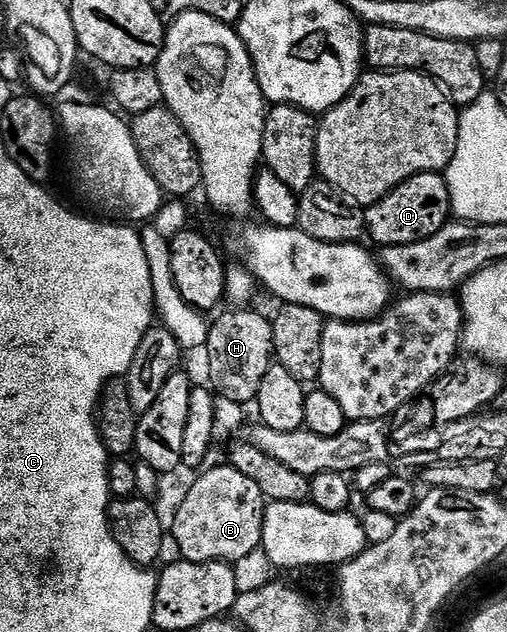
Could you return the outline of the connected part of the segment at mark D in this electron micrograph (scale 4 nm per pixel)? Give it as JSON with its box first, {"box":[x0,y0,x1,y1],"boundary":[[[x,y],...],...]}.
{"box":[362,173,451,247],"boundary":[[[422,173],[402,181],[386,197],[366,206],[362,214],[366,236],[371,236],[379,247],[409,245],[432,237],[438,229],[448,224],[451,212],[451,192],[443,173]]]}

